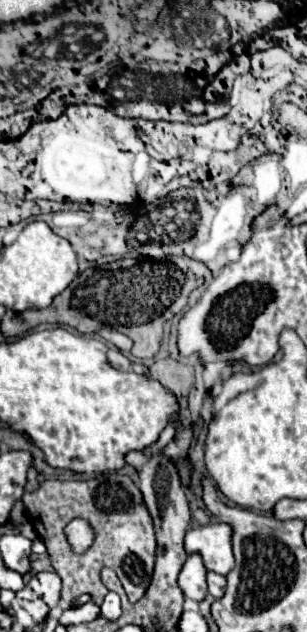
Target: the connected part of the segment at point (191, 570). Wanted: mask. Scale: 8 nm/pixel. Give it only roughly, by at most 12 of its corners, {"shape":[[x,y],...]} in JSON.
{"shape":[[189,556],[179,574],[185,598],[207,596],[201,556]]}

